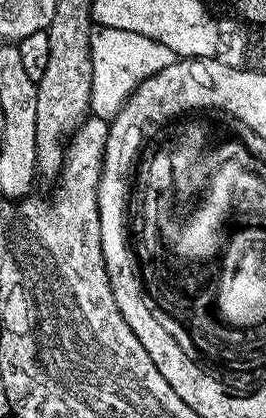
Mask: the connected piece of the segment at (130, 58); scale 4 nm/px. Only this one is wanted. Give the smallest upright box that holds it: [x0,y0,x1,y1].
[91,28,178,122]

